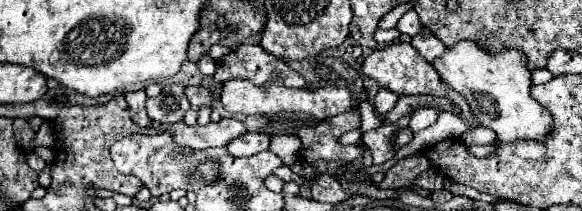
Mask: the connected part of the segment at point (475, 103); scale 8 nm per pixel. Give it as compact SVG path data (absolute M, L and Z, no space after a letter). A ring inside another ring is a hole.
M462 41L448 47L432 65L442 83L458 91L468 101L472 113L478 117L478 123L496 131L498 141L508 143L516 139L540 141L548 135L552 125L550 113L530 97L532 81L526 63L528 61L522 51L488 51L478 41Z

